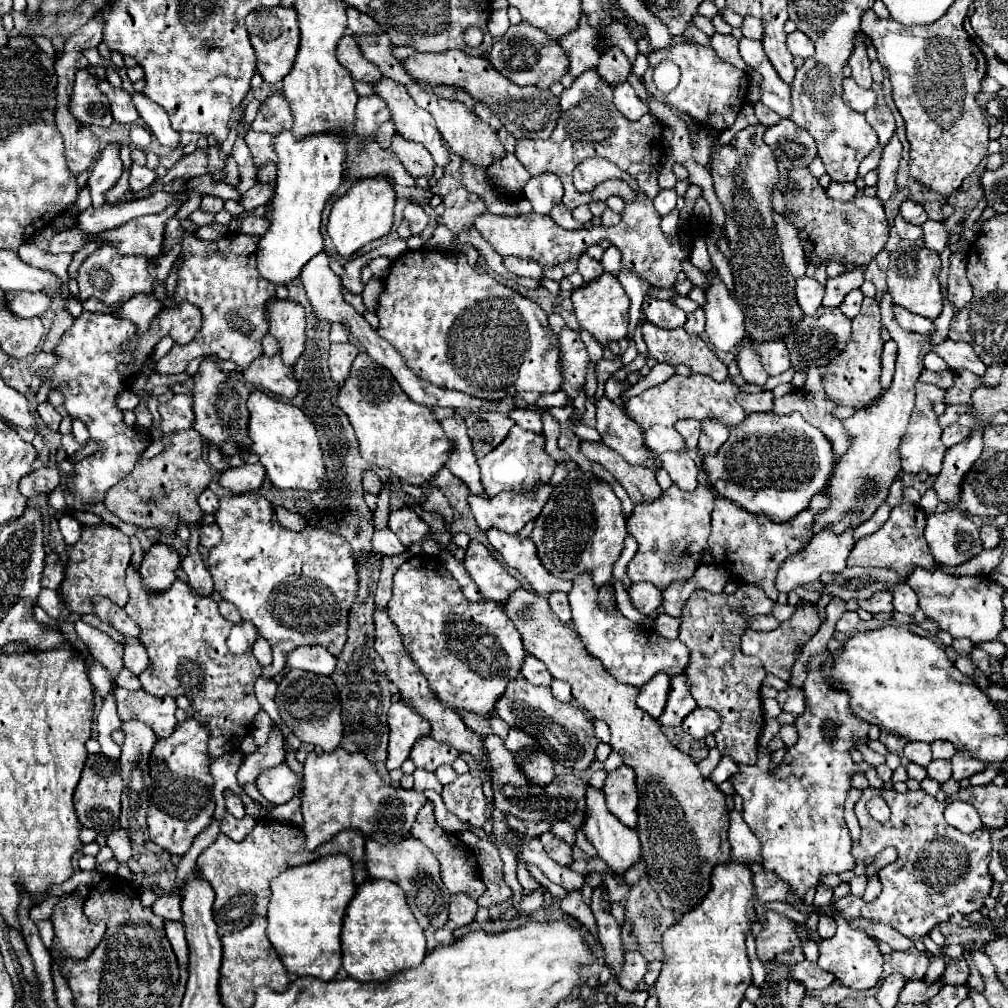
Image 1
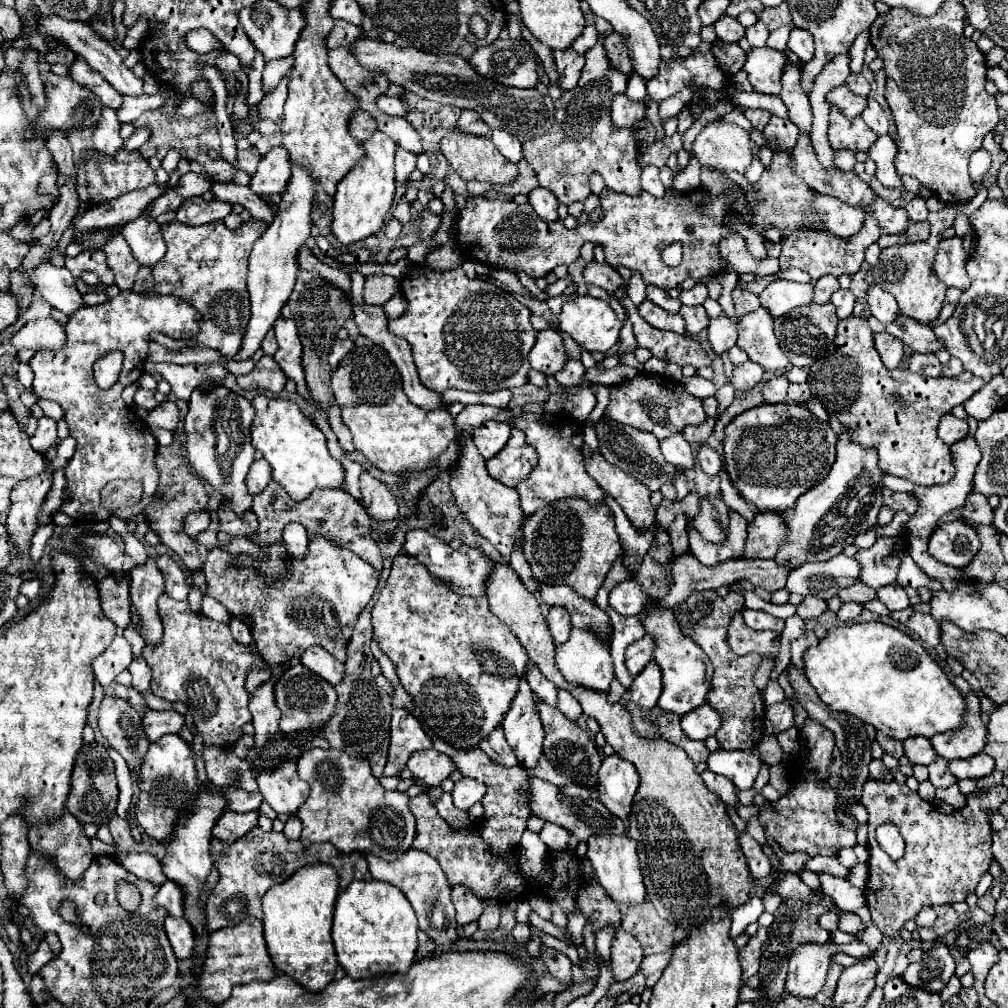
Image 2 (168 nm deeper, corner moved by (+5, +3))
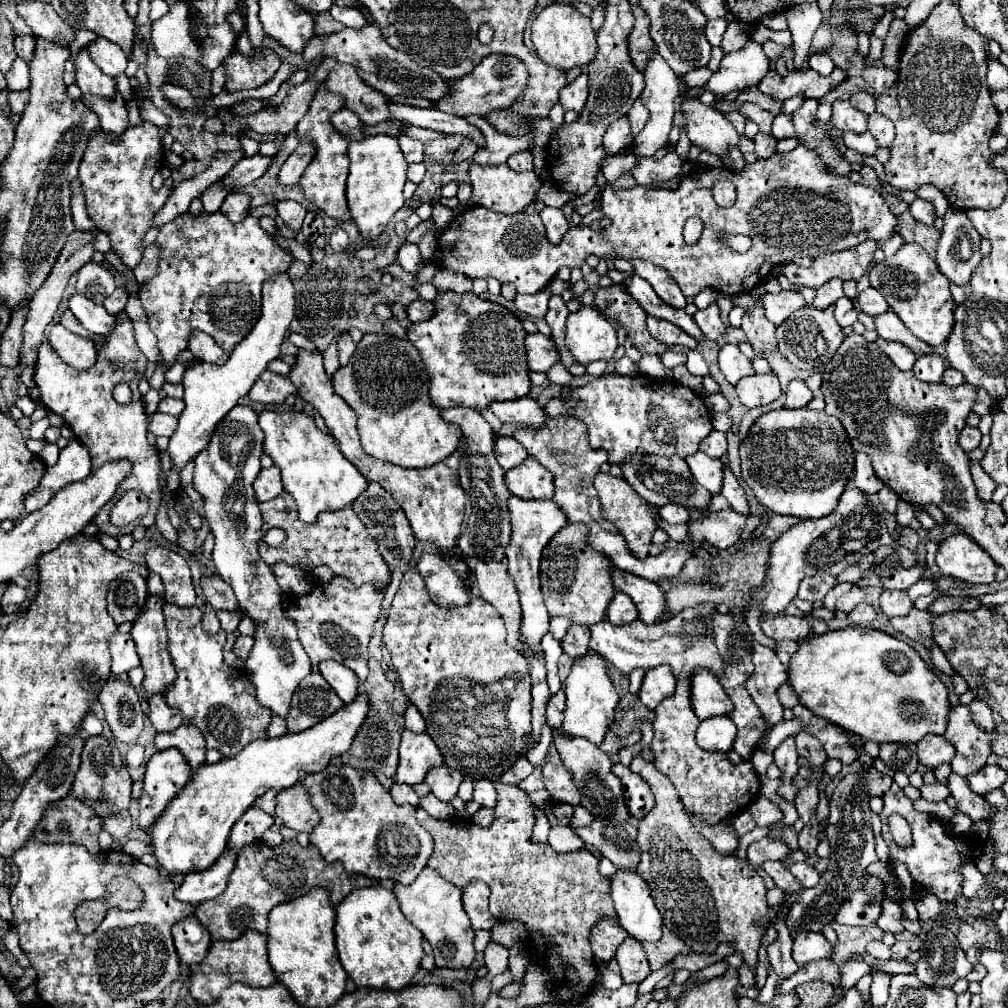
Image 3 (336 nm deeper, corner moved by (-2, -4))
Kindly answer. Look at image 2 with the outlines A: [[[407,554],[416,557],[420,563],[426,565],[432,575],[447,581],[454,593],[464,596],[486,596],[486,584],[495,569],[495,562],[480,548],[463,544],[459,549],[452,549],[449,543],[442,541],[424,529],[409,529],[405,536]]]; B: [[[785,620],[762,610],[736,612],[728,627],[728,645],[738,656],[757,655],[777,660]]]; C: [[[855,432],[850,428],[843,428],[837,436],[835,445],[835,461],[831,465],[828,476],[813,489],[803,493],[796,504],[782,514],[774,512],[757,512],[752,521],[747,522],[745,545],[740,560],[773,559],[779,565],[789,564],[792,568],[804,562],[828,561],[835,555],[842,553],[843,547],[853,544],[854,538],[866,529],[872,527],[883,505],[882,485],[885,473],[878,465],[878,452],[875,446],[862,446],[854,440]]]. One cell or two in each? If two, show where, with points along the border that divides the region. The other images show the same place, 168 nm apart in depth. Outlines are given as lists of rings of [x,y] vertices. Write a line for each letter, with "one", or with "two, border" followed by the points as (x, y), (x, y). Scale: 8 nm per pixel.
A: one
B: two, border (742, 612), (743, 620), (752, 628), (776, 630), (780, 633)
C: two, border (781, 514), (787, 522), (788, 533), (786, 539), (778, 547), (774, 555), (775, 557)

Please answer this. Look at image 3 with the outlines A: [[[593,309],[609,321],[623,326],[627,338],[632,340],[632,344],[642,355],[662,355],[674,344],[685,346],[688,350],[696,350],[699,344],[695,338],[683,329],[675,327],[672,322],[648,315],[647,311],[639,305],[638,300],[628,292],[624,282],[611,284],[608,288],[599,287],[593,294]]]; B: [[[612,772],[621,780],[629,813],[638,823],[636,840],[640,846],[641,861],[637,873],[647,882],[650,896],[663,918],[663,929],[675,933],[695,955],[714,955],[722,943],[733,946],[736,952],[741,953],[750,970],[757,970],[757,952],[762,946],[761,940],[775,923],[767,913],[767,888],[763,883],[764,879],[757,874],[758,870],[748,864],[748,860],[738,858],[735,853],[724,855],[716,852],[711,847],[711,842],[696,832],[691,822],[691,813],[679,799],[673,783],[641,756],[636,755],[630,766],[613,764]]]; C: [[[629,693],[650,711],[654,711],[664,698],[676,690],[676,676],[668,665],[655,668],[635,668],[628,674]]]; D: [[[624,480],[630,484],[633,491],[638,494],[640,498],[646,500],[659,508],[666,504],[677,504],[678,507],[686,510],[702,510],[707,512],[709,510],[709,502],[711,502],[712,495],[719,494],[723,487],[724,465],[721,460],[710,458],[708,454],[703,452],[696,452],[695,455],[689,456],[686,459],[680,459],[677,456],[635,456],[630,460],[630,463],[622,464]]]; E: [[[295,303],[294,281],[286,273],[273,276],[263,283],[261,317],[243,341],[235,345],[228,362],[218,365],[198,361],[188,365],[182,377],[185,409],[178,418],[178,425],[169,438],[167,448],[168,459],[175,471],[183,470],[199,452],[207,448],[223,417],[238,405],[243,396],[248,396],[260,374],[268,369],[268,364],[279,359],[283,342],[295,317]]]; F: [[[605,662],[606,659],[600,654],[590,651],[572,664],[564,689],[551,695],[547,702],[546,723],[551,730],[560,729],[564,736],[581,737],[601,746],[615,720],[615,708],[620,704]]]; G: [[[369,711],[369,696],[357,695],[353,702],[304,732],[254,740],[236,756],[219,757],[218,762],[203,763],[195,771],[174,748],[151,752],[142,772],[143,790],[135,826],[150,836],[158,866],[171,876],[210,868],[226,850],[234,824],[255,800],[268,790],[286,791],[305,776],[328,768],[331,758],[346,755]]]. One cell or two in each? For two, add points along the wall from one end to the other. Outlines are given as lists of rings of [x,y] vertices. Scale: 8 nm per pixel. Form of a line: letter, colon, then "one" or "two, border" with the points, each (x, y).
A: two, border (648, 315), (645, 320), (648, 331), (659, 342), (668, 346)
B: two, border (627, 766), (648, 785), (654, 799), (654, 805), (637, 822)
C: two, border (646, 670), (641, 684), (636, 698)
D: two, border (686, 459), (692, 476), (711, 495)
E: one
F: two, border (564, 689), (565, 707), (562, 710), (563, 719), (559, 726), (560, 728)
G: two, border (192, 771), (190, 778), (168, 802), (147, 831)

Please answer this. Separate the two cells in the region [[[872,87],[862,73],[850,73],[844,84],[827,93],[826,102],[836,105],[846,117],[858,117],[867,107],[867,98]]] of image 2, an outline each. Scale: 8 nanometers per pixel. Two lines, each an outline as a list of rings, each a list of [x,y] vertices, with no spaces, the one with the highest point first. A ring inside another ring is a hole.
[[[850,73],[845,83],[848,84],[852,93],[856,93],[856,95],[862,95],[864,97],[868,97],[868,94],[870,94],[873,87],[862,73]]]
[[[844,83],[836,86],[826,95],[828,104],[836,105],[841,113],[849,118],[861,116],[864,108],[867,107],[867,98],[862,95],[856,95],[849,89],[848,84]]]

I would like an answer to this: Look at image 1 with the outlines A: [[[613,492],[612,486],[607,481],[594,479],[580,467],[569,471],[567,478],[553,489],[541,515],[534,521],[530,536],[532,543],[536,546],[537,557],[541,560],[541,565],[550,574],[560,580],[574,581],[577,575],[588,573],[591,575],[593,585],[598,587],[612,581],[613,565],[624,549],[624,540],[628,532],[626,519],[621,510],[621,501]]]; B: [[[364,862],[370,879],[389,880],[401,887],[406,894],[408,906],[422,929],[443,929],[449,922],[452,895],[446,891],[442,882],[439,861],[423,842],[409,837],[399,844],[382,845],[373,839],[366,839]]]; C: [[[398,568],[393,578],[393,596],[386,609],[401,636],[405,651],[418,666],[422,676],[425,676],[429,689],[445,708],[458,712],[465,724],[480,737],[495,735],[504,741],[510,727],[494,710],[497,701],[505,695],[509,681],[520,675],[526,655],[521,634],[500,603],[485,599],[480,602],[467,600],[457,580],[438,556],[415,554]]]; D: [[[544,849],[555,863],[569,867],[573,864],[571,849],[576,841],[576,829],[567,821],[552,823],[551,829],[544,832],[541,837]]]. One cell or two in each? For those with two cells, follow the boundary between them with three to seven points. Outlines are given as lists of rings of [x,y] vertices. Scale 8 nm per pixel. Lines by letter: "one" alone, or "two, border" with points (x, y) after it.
A: one
B: one
C: two, border (458, 712), (460, 710), (470, 711), (482, 717), (489, 717), (493, 712)
D: two, border (549, 831), (560, 839), (571, 846)

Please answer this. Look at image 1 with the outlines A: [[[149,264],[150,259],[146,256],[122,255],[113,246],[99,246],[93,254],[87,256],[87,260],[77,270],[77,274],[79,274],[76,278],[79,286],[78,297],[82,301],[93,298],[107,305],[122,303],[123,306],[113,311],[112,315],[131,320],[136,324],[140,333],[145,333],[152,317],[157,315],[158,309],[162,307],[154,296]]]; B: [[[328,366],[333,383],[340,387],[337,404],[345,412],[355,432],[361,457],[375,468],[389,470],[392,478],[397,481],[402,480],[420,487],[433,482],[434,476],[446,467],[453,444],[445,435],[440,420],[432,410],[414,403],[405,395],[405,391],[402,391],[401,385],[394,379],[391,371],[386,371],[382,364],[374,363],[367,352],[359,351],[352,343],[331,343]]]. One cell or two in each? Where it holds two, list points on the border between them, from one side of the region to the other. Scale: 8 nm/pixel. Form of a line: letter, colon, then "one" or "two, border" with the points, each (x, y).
A: two, border (152, 291), (138, 292), (122, 303)
B: two, border (359, 351), (350, 365), (348, 376), (340, 387)

